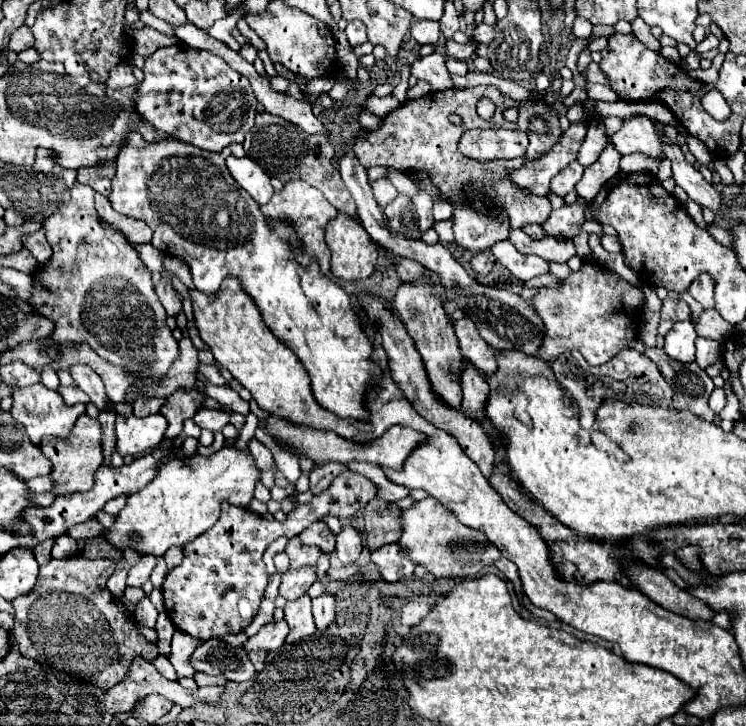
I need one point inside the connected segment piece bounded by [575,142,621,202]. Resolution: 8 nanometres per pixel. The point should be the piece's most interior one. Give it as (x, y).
(606, 166)

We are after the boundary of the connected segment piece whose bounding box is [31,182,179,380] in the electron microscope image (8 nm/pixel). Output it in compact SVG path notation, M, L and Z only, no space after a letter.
M75 182L71 200L45 220L45 234L53 256L43 270L39 266L33 272L31 306L53 320L53 342L85 342L103 360L133 376L165 378L169 366L179 356L179 344L165 324L167 314L157 300L151 272L121 232L99 226L93 196L95 190L91 186Z

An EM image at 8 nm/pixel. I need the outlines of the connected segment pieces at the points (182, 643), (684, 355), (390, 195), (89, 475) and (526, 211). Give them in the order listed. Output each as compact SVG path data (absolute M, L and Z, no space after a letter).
M175 630L173 634L173 640L171 640L171 654L169 654L169 662L173 664L173 668L177 670L179 678L181 676L193 676L193 670L185 668L187 666L187 660L189 660L189 654L193 654L195 646L199 644L201 640L185 634L185 632L179 632Z
M685 320L685 322L675 322L669 334L665 336L665 352L679 360L679 362L693 362L695 360L695 326Z
M377 180L377 182L373 182L371 184L371 188L373 188L373 194L375 194L375 200L377 200L377 204L381 206L381 208L385 208L393 198L397 198L397 188L389 182L389 180Z
M81 414L73 426L73 434L69 434L65 442L61 442L61 438L45 438L45 442L41 442L41 450L53 462L53 480L57 484L55 488L57 496L91 490L95 484L95 472L103 466L99 420Z
M497 182L495 192L489 196L501 206L511 218L511 228L521 228L525 224L543 224L551 214L551 202L545 196L521 196L521 192L511 182Z

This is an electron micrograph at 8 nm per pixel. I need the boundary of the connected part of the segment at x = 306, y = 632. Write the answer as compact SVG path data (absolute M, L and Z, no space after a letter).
M307 594L293 600L293 602L287 602L285 620L291 630L287 636L287 642L297 642L297 640L303 640L303 638L313 636L317 632L313 614L311 614L311 598Z

